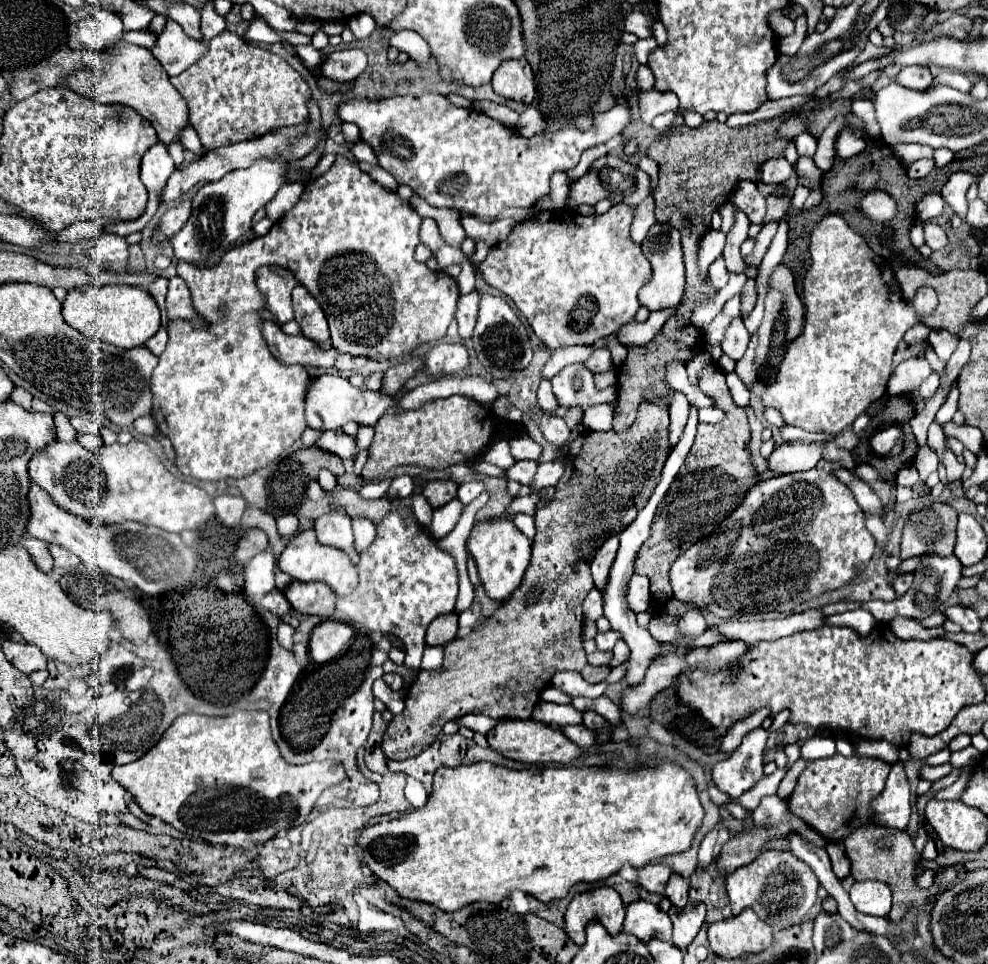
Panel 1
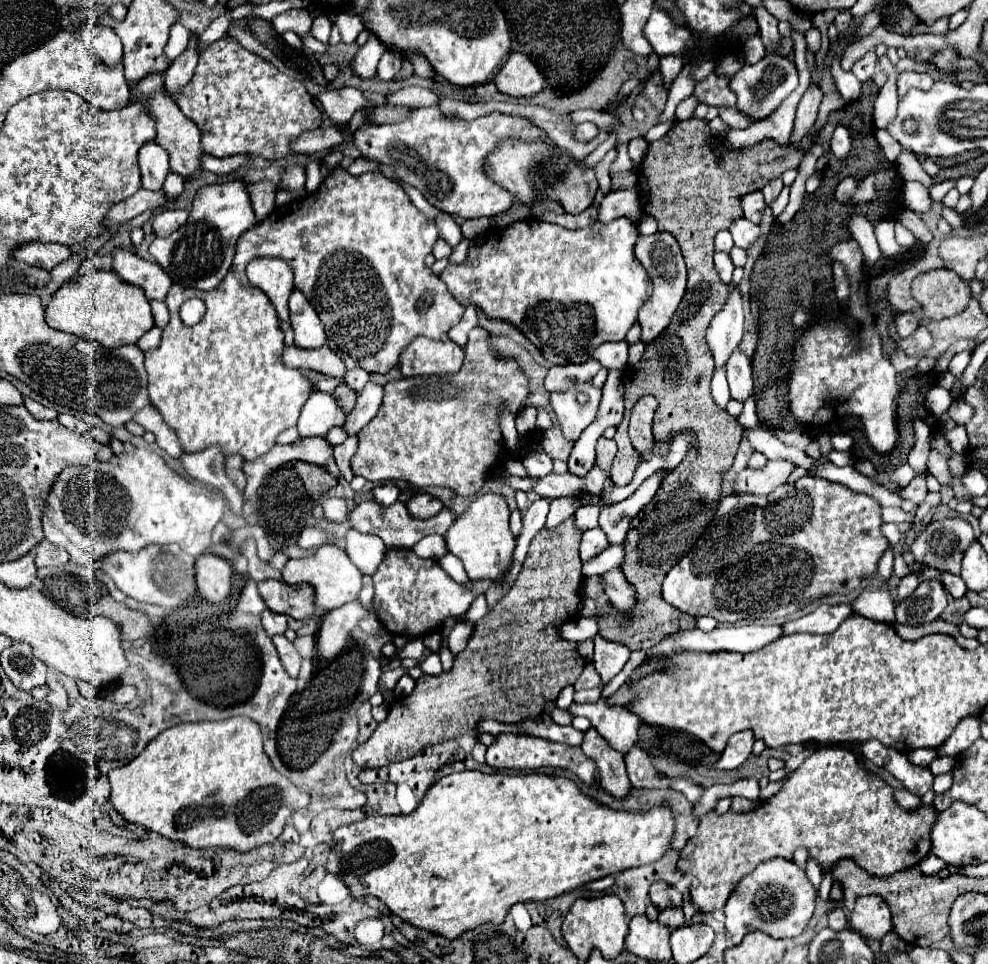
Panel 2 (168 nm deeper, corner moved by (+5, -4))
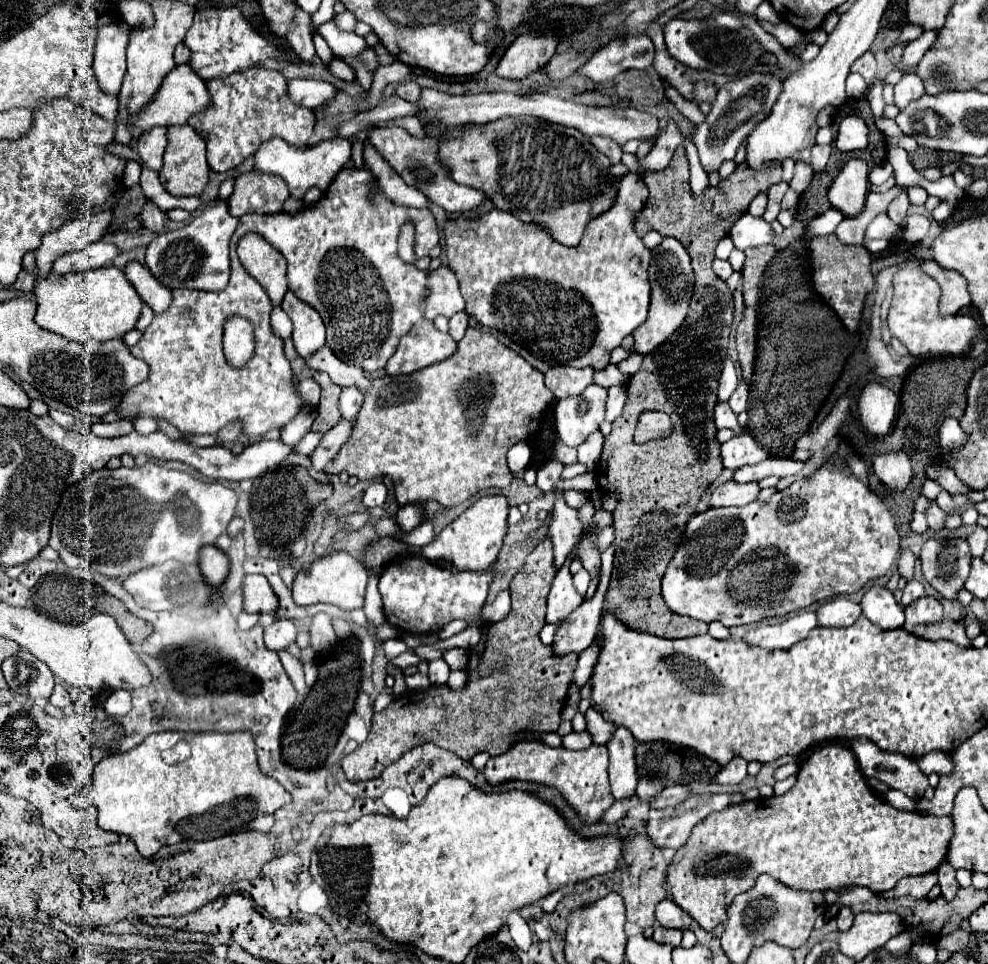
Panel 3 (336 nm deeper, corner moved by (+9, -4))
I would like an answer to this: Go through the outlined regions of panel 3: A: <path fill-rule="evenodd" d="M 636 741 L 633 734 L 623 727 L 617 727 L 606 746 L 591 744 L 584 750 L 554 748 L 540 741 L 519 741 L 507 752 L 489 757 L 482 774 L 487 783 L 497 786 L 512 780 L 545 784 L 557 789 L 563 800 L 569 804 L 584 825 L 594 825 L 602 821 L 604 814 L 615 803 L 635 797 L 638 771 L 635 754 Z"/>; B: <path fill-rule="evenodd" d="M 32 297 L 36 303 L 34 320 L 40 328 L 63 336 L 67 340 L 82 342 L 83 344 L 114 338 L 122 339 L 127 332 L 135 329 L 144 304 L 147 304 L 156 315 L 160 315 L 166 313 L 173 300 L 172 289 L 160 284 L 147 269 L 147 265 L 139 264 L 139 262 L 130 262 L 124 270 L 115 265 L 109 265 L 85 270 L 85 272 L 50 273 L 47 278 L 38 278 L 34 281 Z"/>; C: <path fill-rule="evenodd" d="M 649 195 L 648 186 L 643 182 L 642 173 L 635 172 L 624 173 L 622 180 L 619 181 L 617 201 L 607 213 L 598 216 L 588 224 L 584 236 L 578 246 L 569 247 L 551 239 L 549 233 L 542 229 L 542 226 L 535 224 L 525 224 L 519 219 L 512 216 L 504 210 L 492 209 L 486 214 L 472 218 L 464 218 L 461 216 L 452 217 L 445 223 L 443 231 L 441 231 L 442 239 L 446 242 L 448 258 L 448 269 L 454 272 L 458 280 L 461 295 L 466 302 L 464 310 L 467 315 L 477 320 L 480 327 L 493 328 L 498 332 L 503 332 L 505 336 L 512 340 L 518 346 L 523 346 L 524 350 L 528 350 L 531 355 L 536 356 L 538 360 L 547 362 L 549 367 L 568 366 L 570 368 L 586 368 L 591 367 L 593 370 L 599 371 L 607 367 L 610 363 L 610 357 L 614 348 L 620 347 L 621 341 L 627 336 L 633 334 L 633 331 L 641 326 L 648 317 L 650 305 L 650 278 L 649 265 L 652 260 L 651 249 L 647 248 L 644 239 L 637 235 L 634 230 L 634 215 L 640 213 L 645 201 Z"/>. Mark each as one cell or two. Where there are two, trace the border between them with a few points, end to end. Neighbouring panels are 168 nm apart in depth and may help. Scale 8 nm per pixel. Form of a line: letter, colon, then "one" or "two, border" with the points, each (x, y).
A: two, border (606, 746), (608, 754), (607, 776), (610, 791), (615, 799)
B: two, border (124, 270), (126, 279), (144, 303)
C: one

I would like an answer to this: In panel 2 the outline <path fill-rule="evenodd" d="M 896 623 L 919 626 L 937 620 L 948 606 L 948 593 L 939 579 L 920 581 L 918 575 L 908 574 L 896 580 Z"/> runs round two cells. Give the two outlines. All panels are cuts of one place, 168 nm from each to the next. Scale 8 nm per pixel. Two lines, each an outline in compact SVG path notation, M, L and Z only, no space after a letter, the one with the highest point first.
M908 574L904 578L896 580L894 588L896 589L896 599L895 602L900 600L906 600L912 592L915 591L915 588L920 583L920 578L915 574Z
M939 579L920 581L906 600L896 602L896 623L919 626L937 620L948 606L948 593Z

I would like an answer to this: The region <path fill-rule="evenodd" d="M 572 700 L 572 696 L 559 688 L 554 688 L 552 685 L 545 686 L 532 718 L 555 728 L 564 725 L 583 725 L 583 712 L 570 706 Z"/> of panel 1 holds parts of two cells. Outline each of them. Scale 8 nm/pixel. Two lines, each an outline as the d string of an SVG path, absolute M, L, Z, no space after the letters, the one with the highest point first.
M552 685L545 686L541 693L541 701L552 702L560 705L570 705L573 698L561 691L559 688L554 688Z
M540 701L534 708L532 718L551 727L583 725L583 712L570 705Z

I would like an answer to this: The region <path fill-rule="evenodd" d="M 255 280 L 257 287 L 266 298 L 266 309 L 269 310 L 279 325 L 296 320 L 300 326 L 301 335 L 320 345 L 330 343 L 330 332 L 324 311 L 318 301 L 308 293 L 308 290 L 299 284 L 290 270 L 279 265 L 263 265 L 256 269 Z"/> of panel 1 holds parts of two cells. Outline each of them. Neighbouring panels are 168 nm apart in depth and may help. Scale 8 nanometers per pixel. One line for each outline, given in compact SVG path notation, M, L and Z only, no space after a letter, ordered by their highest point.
M263 265L256 269L257 287L266 298L266 309L269 310L279 325L295 318L292 292L299 284L290 270L279 265Z
M301 284L292 292L292 303L296 322L301 335L320 345L330 343L330 332L324 311L318 301Z

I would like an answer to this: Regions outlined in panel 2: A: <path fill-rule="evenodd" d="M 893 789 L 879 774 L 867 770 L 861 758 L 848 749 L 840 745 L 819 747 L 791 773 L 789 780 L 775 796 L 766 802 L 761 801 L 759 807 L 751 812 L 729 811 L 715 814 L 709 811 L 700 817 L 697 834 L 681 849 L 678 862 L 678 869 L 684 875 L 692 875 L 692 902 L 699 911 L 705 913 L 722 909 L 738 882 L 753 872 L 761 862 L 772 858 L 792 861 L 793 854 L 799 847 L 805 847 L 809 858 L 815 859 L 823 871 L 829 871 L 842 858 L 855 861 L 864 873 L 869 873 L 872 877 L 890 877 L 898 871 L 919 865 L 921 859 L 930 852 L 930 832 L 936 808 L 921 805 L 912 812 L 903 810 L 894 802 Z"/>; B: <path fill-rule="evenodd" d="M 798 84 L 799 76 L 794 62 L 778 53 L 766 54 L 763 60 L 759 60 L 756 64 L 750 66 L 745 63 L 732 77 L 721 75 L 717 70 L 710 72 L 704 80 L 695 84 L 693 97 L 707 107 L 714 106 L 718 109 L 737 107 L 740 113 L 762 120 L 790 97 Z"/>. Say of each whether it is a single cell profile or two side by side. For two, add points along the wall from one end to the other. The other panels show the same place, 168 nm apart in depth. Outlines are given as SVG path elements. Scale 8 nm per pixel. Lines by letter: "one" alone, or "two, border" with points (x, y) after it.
A: one
B: two, border (731, 77), (729, 87), (735, 95), (736, 106)

